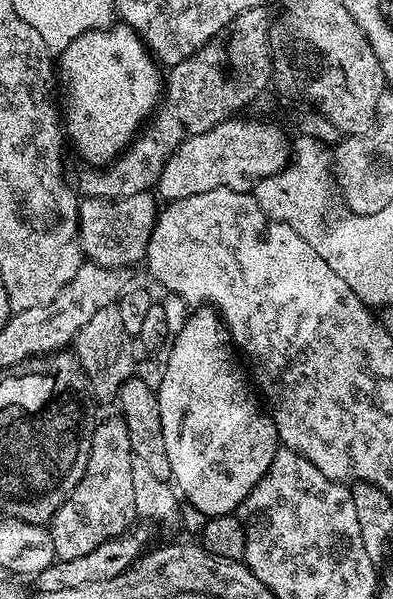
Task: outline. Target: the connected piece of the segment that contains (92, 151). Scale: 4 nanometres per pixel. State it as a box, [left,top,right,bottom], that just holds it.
[58,25,162,165]

